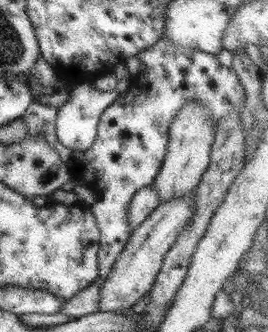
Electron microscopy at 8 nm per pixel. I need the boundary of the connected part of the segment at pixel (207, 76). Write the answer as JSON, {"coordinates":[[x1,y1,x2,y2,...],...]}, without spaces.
{"coordinates":[[164,33,158,38,156,44,140,52,135,57,141,64,140,72,136,75,136,79,138,79,136,87,133,87,130,83,124,86,122,92,114,100,114,105,104,109,97,124,94,141,86,151,68,150,58,143,57,137,54,137,54,119,56,120,56,114,58,114,56,107,32,103,20,117,22,123,26,126,27,135,42,136,46,143,51,148,54,148,54,151,58,152,59,158,64,161,64,165,69,169,70,178,85,182,97,198,97,201,88,206,88,208,93,213,99,229,99,248,97,251,99,281,102,281,108,275,115,257,127,242,130,231,126,216,126,206,130,198,138,190,150,186,154,182,166,153,169,126,172,118,178,114,178,110,188,102,202,102,206,112,208,112,208,122,212,124,214,131,218,124,222,122,222,118,226,118,230,114,245,113,244,89,242,89,235,73,230,68,227,69,219,65,216,57,200,51,188,50,188,48,182,50,182,48,174,46,172,42,168,42,168,38,164,36]]}

